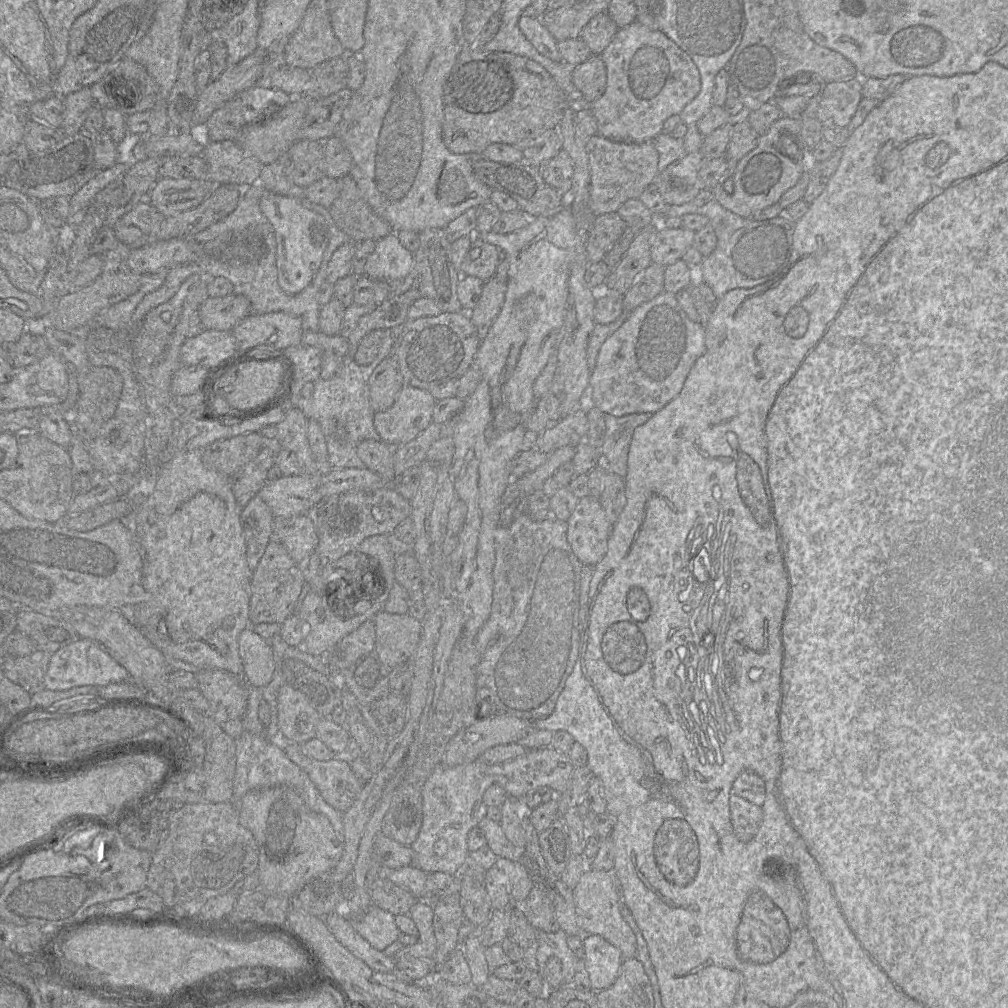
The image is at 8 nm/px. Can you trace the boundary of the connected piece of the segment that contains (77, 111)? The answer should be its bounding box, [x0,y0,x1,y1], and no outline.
[60,87,94,135]

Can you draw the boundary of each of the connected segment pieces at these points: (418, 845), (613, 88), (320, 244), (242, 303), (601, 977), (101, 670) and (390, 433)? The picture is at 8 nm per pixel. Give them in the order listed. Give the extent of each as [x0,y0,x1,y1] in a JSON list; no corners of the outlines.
[[410,759,494,876],[589,20,700,142],[260,191,329,294],[199,293,249,331],[582,935,624,991],[44,638,129,691],[374,385,435,447]]

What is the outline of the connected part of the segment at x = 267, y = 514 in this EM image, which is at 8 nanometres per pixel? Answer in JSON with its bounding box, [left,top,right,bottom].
[240,494,274,572]

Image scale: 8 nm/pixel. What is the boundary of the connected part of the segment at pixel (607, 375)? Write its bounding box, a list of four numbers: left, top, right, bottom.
[589,291,705,417]

